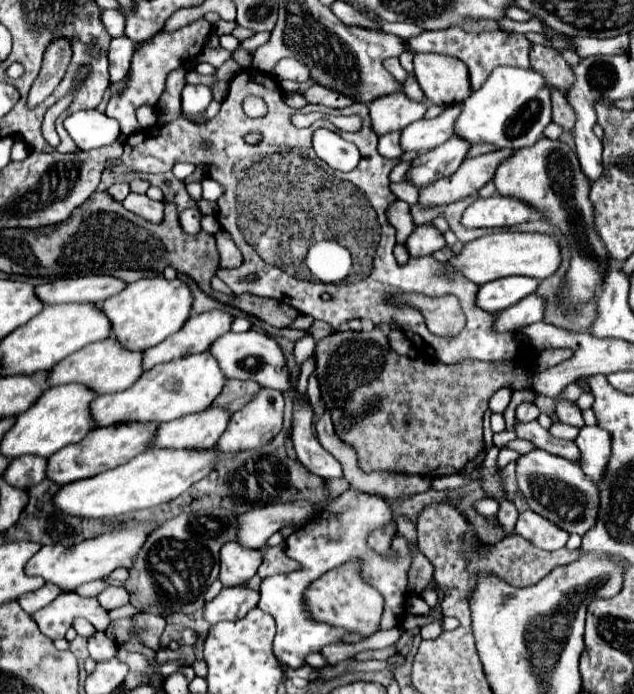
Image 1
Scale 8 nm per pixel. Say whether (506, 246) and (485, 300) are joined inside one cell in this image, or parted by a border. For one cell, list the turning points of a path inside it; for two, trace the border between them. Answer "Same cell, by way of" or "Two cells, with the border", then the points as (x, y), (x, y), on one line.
Two cells, with the border (480, 287), (483, 284), (488, 284), (489, 282), (492, 282), (493, 280), (505, 279), (507, 276), (516, 275), (538, 278), (540, 281)

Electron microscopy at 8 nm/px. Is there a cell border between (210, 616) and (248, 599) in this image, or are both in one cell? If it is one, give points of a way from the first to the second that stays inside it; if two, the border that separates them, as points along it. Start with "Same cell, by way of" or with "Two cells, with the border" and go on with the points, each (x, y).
Same cell, by way of (248, 592)

